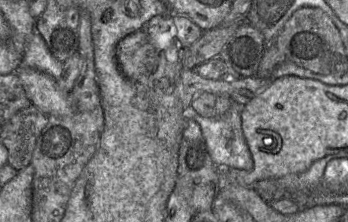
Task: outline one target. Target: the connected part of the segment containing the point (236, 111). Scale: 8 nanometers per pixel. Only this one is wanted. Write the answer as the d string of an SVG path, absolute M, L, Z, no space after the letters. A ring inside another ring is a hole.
M231 102L227 112L220 117L203 117L188 113L200 127L213 163L218 168L250 171L253 159L242 131L243 105Z

